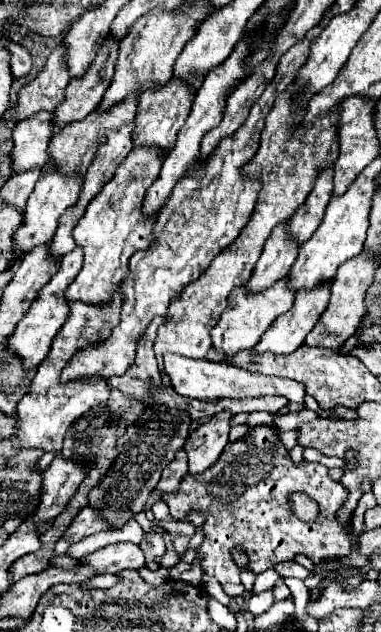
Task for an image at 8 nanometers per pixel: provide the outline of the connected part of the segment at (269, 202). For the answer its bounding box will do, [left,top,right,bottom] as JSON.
[155,92,337,388]

